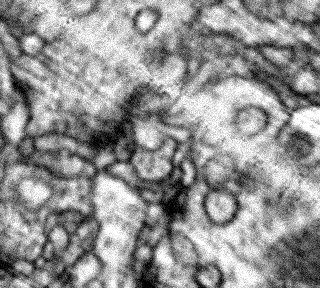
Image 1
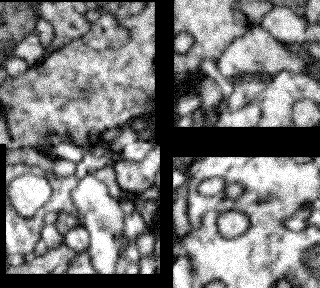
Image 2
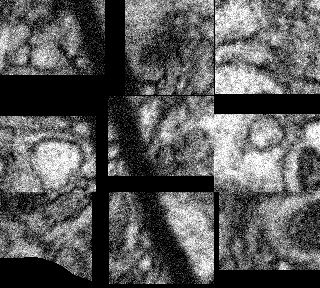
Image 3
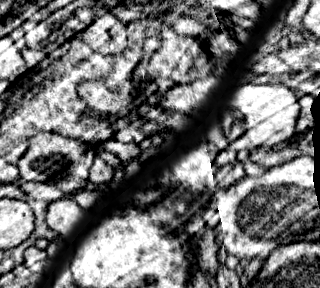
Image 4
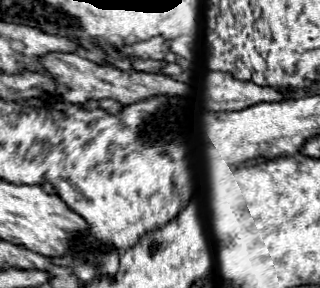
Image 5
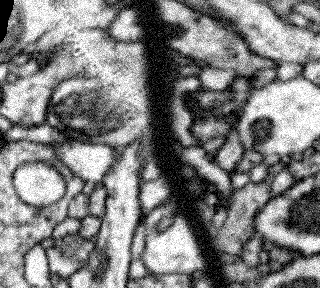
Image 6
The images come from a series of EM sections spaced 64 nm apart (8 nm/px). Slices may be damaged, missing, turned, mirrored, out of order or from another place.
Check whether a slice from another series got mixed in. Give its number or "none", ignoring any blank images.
5

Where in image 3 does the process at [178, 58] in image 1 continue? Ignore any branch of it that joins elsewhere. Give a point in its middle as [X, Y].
[205, 74]

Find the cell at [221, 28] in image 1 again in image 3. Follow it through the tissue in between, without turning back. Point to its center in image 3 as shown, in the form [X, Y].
[242, 15]

